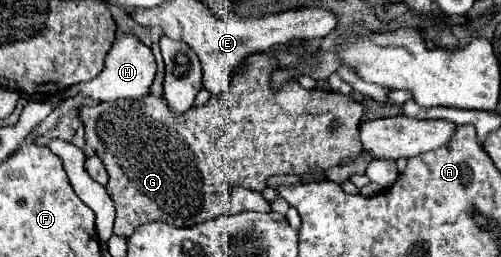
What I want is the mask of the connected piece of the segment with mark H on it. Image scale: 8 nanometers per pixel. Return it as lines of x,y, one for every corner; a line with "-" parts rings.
132,35
116,37
112,49
106,55
104,69
98,75
98,79
92,79
92,83
78,83
76,87
68,87
62,97
76,97
76,95
88,95
96,101
118,101
118,99
142,99
150,95
150,87
156,79
156,63
152,51
142,45

